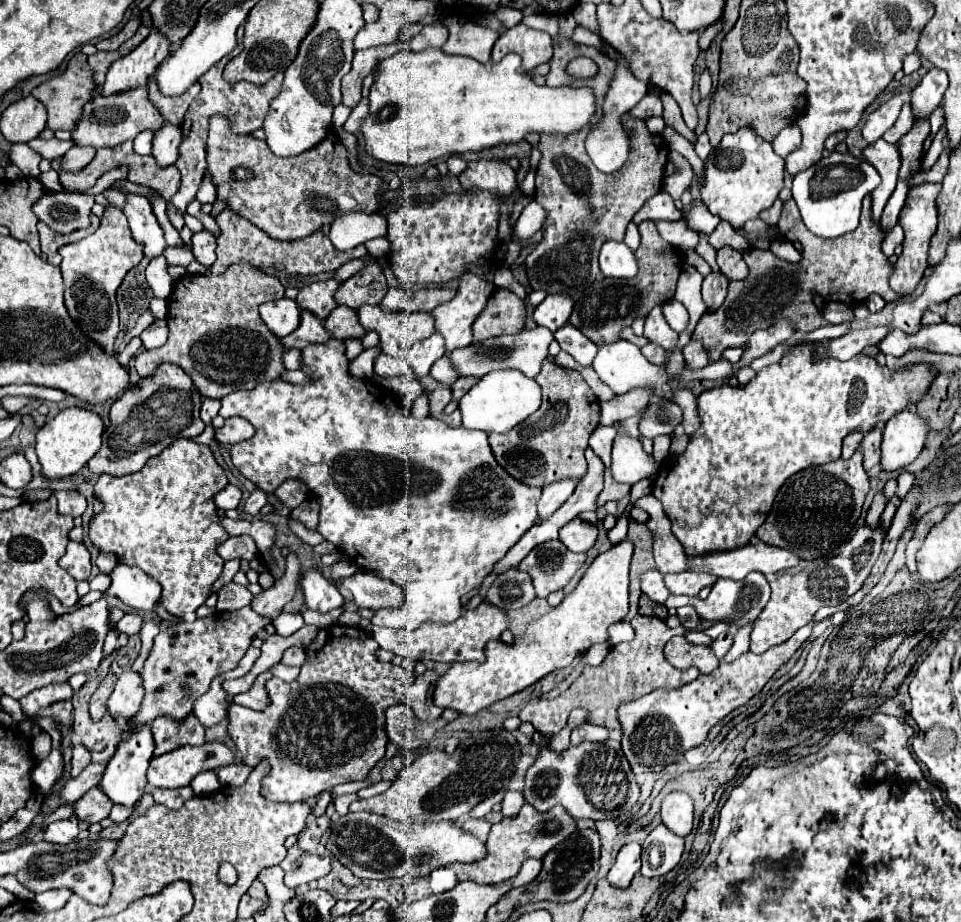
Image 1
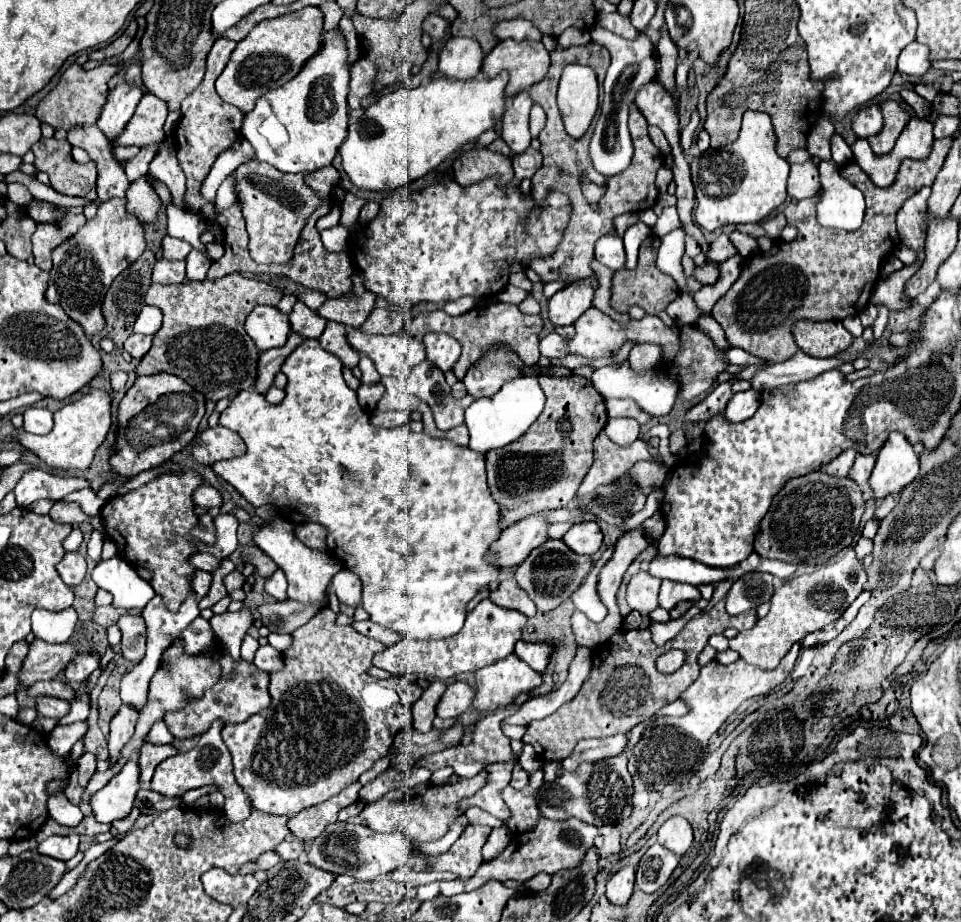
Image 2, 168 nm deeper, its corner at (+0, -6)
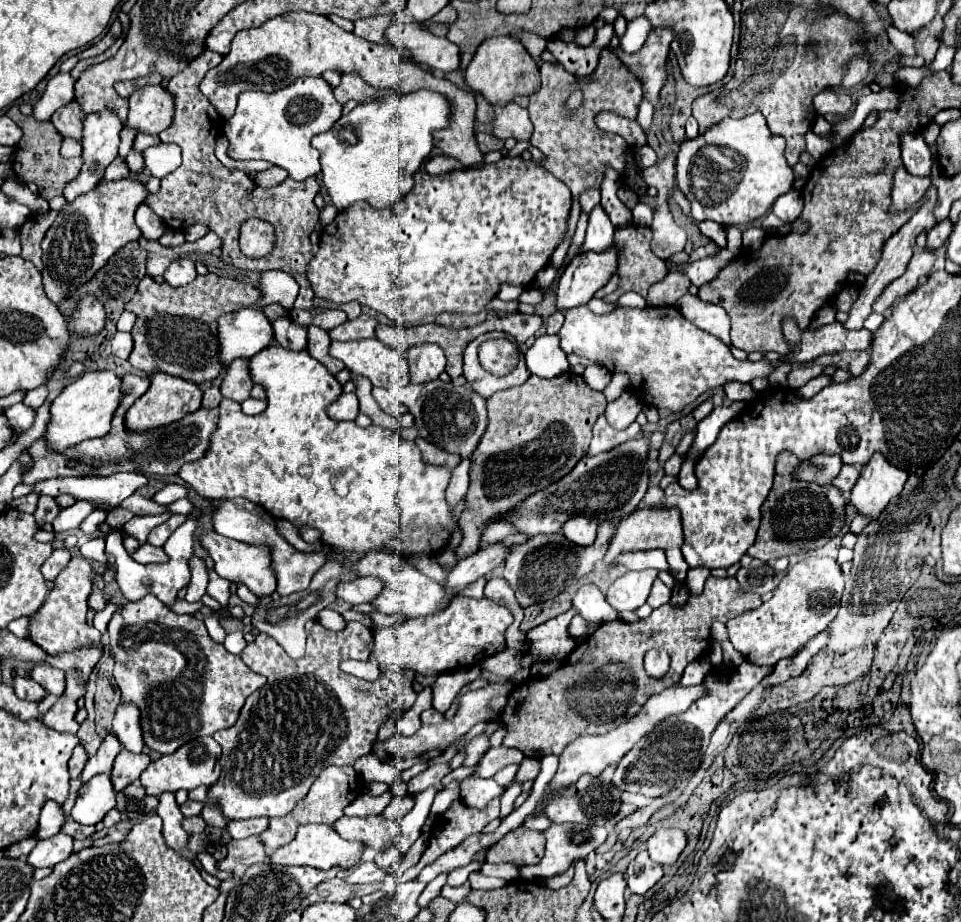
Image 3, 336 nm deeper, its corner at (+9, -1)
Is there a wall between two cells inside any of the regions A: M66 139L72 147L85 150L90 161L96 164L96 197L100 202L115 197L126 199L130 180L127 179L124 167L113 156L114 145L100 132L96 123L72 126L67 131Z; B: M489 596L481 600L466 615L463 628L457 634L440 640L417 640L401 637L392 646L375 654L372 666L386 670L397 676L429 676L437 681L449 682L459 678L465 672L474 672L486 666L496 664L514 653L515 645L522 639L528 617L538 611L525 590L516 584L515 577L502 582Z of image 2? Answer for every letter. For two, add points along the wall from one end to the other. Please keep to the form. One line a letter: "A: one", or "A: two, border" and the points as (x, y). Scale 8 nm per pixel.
A: one
B: two, border (488, 596), (498, 605), (517, 609), (527, 617)

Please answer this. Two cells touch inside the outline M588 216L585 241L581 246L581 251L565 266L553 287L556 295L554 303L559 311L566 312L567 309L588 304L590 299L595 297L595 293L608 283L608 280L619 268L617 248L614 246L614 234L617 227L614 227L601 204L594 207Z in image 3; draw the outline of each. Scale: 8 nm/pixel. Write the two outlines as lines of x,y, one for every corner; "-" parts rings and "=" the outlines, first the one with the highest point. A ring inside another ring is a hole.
601,204
594,207
594,210
588,216
585,241
581,246
581,250
596,253
603,253
603,251
609,250
614,245
614,234
617,227
614,227
=
613,245
609,250
603,253
596,253
594,251
581,250
578,254
565,266
565,269
553,287
555,293
556,309
566,312
567,309
574,309
580,305
586,305
590,299
595,297
600,288
604,287
612,275
618,271
619,261
617,248

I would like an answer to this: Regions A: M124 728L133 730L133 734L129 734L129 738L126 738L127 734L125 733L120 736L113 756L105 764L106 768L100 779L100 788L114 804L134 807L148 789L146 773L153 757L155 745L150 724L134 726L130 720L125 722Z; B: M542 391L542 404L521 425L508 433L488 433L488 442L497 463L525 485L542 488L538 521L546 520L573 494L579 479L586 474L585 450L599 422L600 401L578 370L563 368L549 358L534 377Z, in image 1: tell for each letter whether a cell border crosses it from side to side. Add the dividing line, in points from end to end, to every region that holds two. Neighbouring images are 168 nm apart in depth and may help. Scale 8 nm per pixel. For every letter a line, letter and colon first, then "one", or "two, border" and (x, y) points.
A: one
B: two, border (578, 479), (570, 476), (561, 477), (542, 488)

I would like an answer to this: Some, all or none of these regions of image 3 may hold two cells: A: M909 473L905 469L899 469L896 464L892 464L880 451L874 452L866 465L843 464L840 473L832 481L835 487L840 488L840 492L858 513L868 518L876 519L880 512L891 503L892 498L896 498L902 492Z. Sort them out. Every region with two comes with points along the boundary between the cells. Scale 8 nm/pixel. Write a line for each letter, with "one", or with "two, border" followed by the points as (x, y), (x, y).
A: two, border (860, 467), (859, 475), (851, 487), (848, 500)

